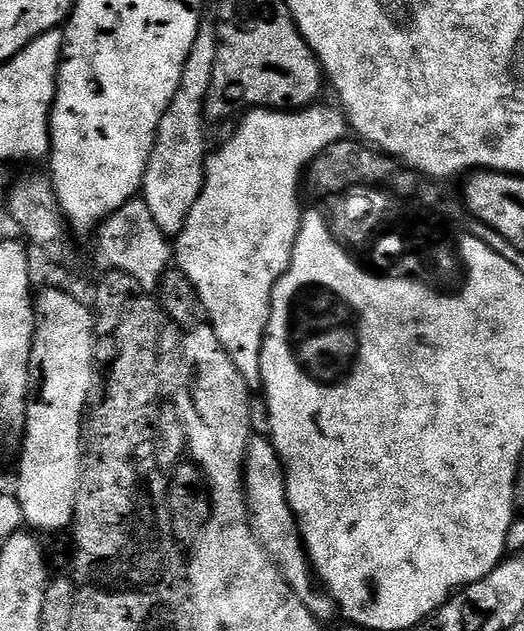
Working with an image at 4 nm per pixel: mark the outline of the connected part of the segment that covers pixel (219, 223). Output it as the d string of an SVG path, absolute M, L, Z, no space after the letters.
M314 102L307 108L274 110L254 108L237 133L205 161L205 185L187 214L183 230L175 237L175 264L193 283L227 358L243 374L250 389L262 387L261 351L273 305L277 280L292 265L293 251L301 235L303 173L327 146L346 139L347 121L340 107Z

